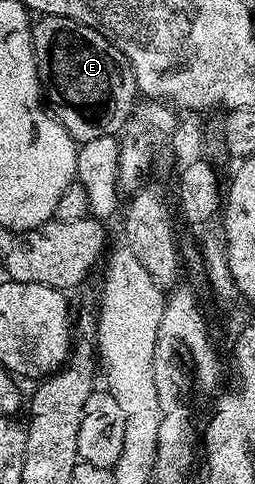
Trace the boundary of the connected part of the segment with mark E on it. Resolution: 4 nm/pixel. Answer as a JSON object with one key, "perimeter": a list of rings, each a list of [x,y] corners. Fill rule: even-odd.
{"perimeter":[[[40,16],[32,30],[32,49],[36,55],[36,71],[40,73],[43,95],[54,109],[56,119],[64,125],[77,145],[90,142],[90,138],[119,137],[123,133],[138,103],[138,89],[130,62],[122,50],[118,50],[118,46],[110,43],[96,28],[77,20],[65,16]]]}

